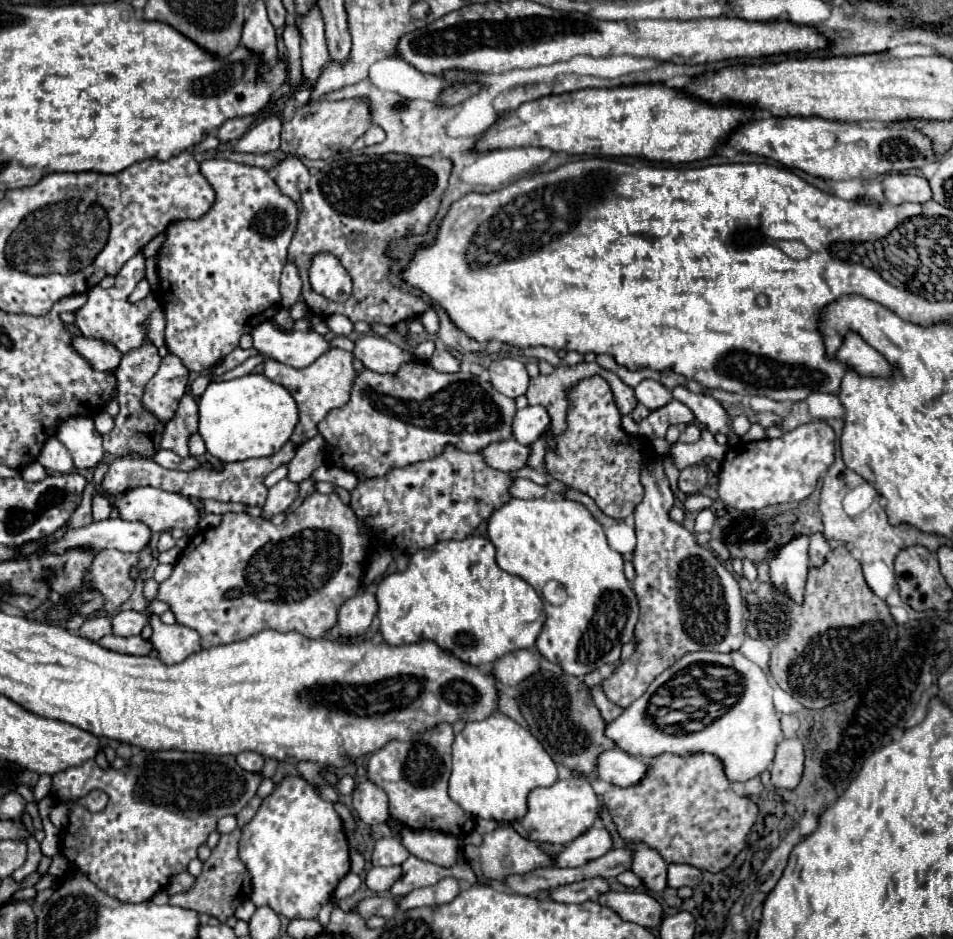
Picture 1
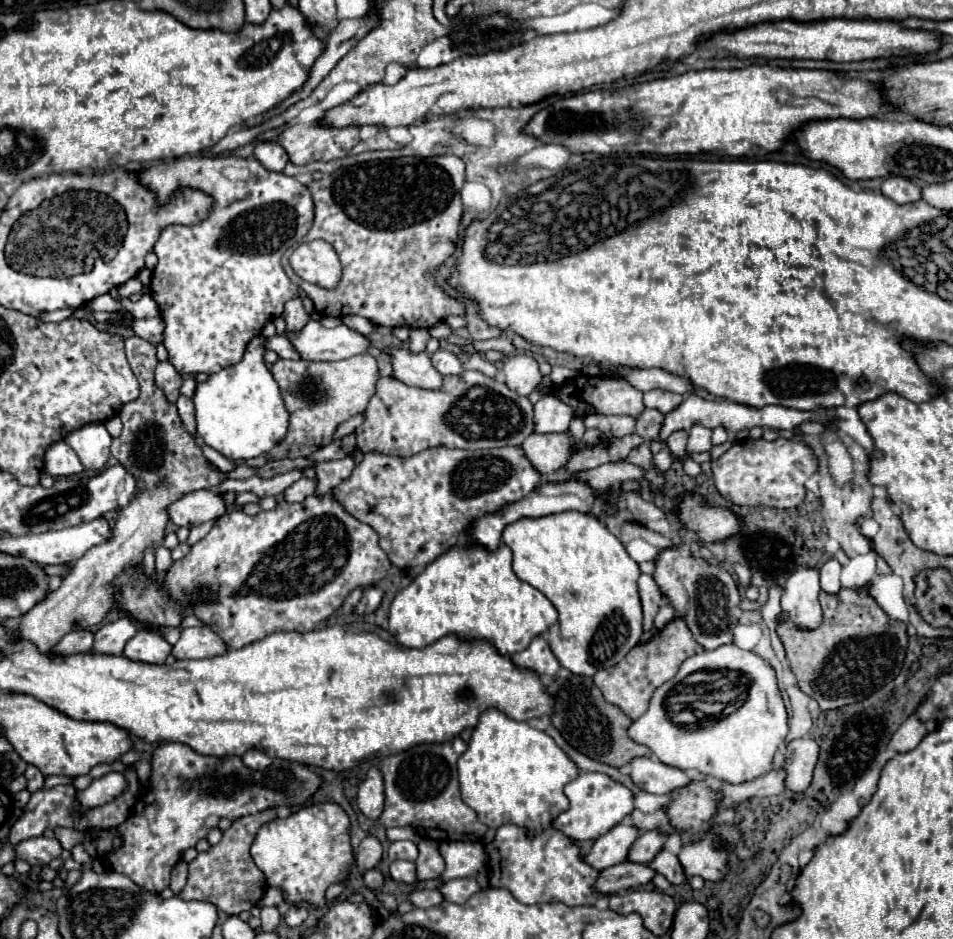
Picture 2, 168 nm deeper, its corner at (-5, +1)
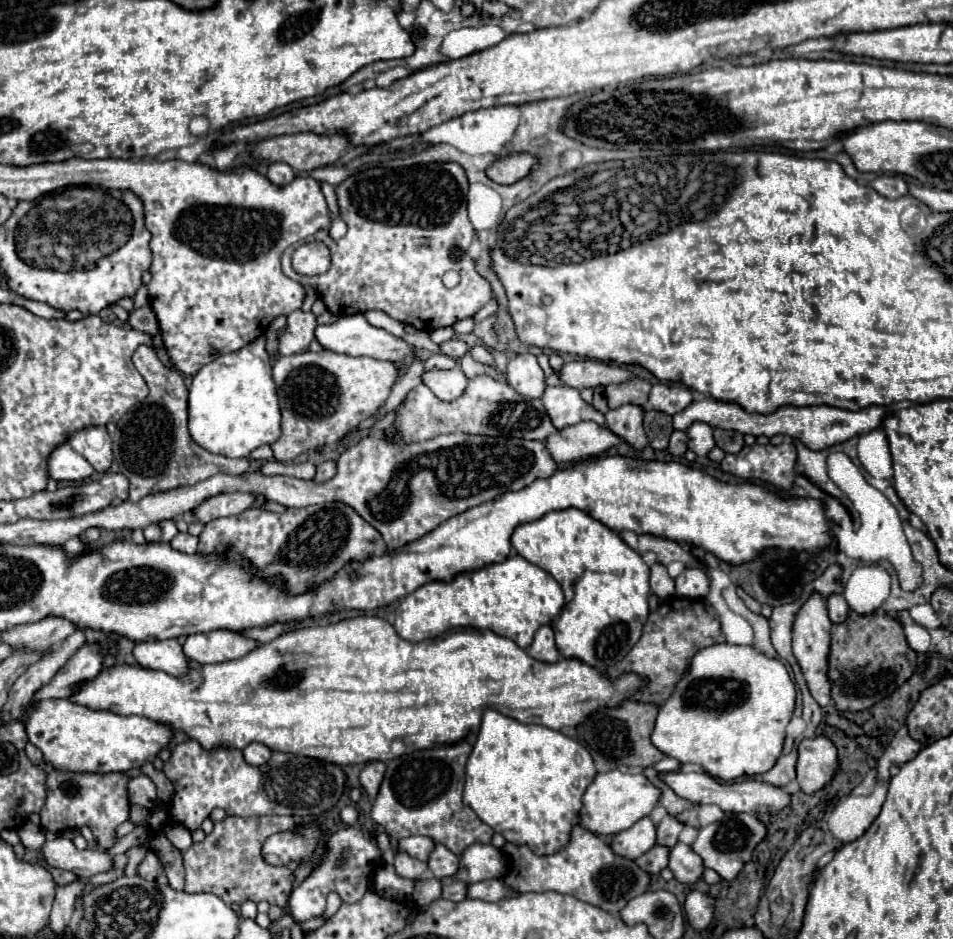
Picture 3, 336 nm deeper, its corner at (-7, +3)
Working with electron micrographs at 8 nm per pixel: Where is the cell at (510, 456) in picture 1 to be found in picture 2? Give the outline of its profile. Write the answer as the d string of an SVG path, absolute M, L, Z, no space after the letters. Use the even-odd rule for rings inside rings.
M562 432L562 434L530 434L522 442L522 450L524 450L526 458L532 462L532 466L540 474L546 474L546 472L560 470L568 462L572 442L566 432Z

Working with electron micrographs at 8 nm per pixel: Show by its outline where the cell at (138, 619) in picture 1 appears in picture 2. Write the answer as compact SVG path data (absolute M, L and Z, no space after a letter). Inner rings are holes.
M118 618L110 624L104 624L94 636L94 652L102 654L122 654L124 644L136 634L136 626L130 618Z

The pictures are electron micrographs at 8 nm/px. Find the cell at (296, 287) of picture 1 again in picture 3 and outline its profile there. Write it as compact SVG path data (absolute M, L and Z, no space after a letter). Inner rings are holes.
M296 310L288 316L288 326L280 336L280 354L298 354L308 350L310 342L314 340L314 328L316 328L316 318L312 312L302 312Z

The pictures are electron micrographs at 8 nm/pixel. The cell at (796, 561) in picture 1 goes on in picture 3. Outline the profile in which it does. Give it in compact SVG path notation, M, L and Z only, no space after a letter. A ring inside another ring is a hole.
M812 594L810 600L796 614L794 630L792 630L794 632L792 644L794 644L794 656L802 668L808 688L820 706L828 706L832 700L830 698L830 680L826 676L828 674L828 654L830 654L830 628L832 628L832 622L828 618L826 602L822 600L820 594Z

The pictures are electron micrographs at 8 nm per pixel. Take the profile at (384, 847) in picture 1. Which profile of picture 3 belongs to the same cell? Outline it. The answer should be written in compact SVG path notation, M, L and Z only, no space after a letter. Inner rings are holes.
M410 836L410 838L404 838L400 842L400 850L402 852L406 852L406 854L418 858L418 860L424 860L424 862L428 860L428 856L434 850L434 846L436 846L434 840L430 840L428 836Z

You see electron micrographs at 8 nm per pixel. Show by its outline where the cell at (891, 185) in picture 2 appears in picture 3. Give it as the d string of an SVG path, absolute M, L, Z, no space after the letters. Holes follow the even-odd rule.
M878 176L870 182L870 186L880 194L880 196L886 196L886 198L900 198L900 196L906 196L908 194L908 186L906 182L900 178L900 176Z

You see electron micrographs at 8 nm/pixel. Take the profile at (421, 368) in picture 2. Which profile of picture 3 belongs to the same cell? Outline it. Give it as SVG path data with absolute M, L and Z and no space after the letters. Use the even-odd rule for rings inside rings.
M460 368L424 372L422 380L442 402L450 402L450 400L456 400L458 396L462 396L462 392L466 390L466 384L468 384L468 378L464 376L464 372Z

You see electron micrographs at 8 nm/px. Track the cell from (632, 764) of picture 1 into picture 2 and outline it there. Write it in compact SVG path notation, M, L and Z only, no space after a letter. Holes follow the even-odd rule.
M640 756L626 766L632 782L650 794L668 794L674 788L686 786L692 778L674 766L662 764L656 758Z

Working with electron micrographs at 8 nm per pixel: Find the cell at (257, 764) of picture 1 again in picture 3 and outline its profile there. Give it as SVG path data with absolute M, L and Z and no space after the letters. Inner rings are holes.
M248 744L242 752L244 752L246 762L252 764L252 766L262 766L272 756L272 750L268 746L264 746L264 744Z

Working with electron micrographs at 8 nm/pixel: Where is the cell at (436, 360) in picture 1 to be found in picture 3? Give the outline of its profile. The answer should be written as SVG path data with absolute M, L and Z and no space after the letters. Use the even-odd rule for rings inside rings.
M438 354L438 356L430 356L426 362L424 362L424 370L450 370L450 368L456 368L456 360L450 358L450 356L444 356L444 354Z

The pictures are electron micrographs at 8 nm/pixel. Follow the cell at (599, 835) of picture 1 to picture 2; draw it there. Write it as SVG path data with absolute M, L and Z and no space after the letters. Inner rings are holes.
M616 824L604 836L594 840L594 846L592 846L590 854L584 856L584 862L596 870L604 870L608 866L620 864L626 860L628 848L632 846L632 842L638 836L640 836L640 832L634 826Z

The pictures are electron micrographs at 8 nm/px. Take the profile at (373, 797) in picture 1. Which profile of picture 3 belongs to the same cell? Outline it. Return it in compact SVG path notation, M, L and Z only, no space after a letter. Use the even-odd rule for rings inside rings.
M368 762L364 766L364 770L360 772L360 784L362 784L362 788L366 790L366 794L370 798L376 798L378 788L380 788L382 778L384 778L384 772L386 772L384 762Z

